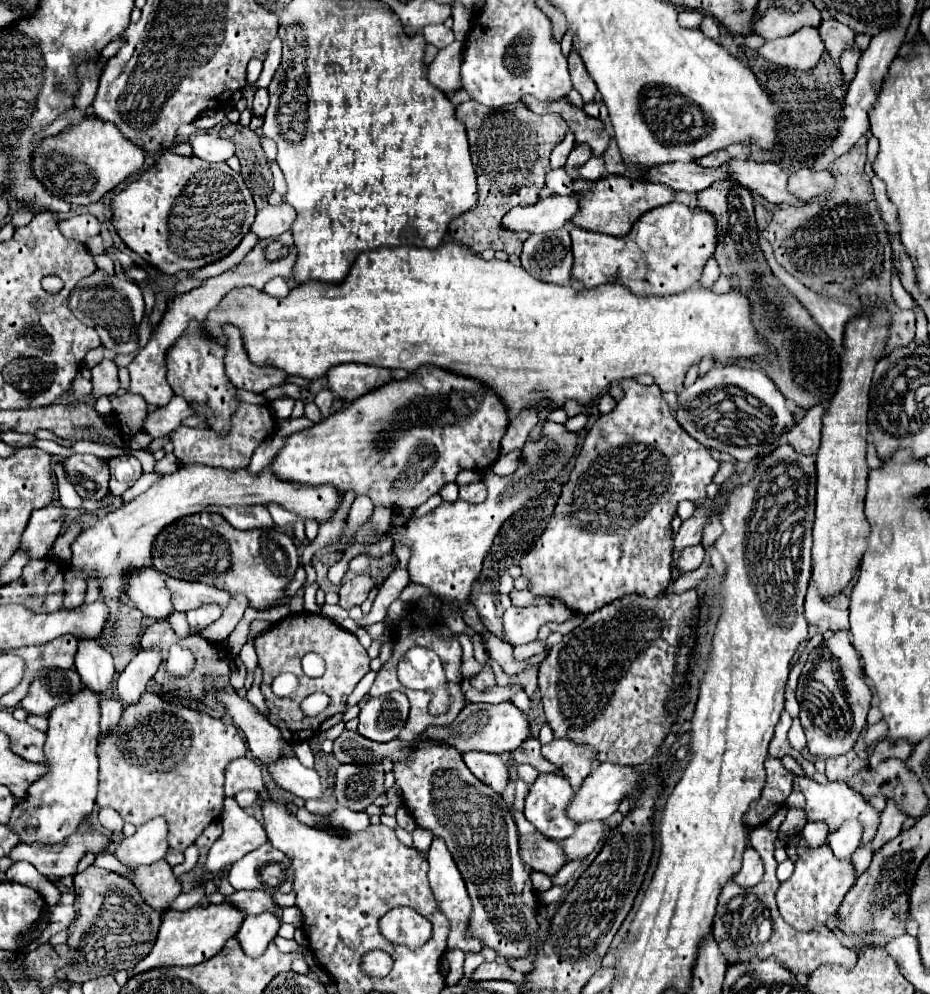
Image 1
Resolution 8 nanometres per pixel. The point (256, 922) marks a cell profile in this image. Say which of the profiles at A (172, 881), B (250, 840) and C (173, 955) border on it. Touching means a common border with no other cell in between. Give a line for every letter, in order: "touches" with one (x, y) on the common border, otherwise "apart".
A: apart
B: apart
C: touches (240, 926)

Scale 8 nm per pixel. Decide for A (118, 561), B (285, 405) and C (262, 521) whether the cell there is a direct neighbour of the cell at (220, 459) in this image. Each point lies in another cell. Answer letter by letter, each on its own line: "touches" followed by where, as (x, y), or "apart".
A: touches (214, 466)
B: touches (272, 413)
C: apart

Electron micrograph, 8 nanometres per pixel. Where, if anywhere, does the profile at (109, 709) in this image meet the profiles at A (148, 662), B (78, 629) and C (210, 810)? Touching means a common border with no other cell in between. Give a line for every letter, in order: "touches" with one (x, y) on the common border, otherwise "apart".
A: touches (120, 701)
B: apart
C: touches (115, 723)

